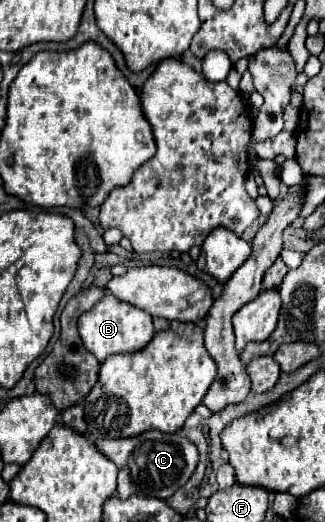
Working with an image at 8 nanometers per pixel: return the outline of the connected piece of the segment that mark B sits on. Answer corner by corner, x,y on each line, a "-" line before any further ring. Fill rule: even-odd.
104,296
94,304
92,310
88,310
80,320
78,320
78,330
82,336
84,346
100,360
104,362
106,356
110,354
126,354
126,352
136,352
142,350
154,336
154,326
152,326
152,316
146,314
140,308
128,306
128,302
118,302
114,296

